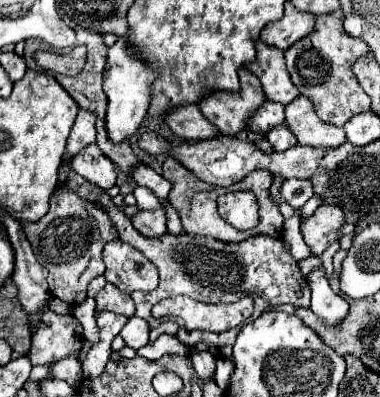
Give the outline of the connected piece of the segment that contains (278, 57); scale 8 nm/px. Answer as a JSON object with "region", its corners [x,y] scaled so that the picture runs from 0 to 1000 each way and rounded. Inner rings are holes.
{"region":[[[684,98],[674,103],[674,149],[663,159],[642,164],[653,179],[663,179],[684,209],[700,249],[732,254],[742,264],[758,264],[768,249],[779,249],[789,234],[779,229],[774,209],[763,204],[747,134],[726,118],[695,113]]]}

